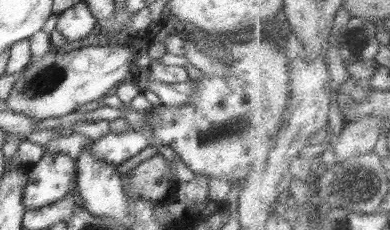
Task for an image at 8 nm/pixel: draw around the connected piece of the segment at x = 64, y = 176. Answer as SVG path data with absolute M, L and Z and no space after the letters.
M46 152L29 171L27 186L23 188L23 207L26 210L33 210L64 199L73 188L76 188L76 173L76 163L73 163L69 155L61 152Z

